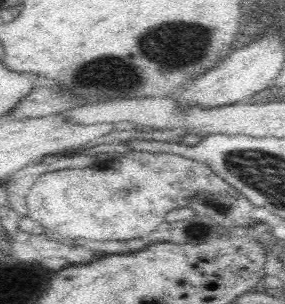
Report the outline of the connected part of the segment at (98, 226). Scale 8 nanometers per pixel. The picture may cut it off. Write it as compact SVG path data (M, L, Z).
M136 151L106 159L94 168L74 168L42 174L42 178L31 178L23 186L27 215L39 222L44 228L54 230L65 239L86 238L86 240L130 240L153 236L154 230L164 221L164 215L173 208L185 206L187 200L198 191L206 193L238 193L234 187L222 181L208 167L189 158L163 152Z

